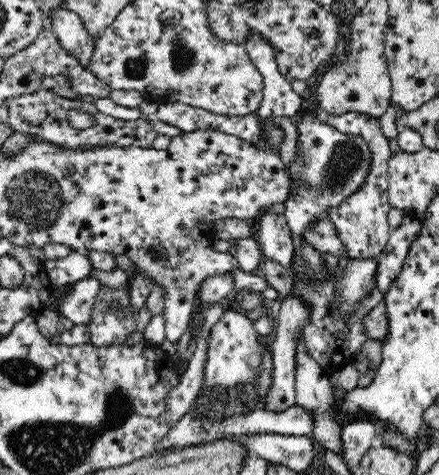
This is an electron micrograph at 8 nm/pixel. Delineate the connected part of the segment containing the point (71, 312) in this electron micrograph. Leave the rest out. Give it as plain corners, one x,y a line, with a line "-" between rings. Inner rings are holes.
87,277
63,286
66,290
56,297
57,312
74,324
87,324
101,284
97,279

